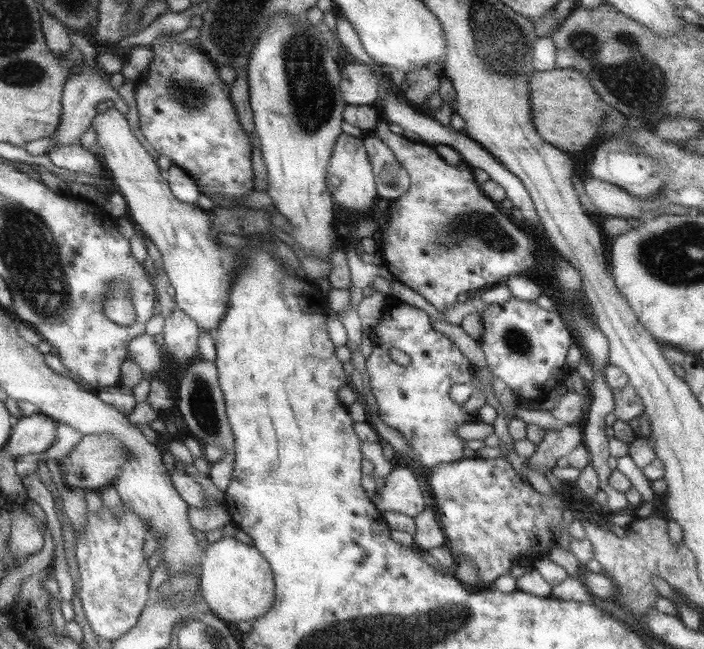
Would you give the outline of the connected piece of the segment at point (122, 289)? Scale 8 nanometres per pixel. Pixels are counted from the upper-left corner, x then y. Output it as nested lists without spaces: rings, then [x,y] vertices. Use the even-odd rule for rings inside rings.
[[[109,281],[108,284],[101,303],[103,314],[119,326],[129,326],[136,317],[136,311],[129,297],[129,285],[123,281]]]

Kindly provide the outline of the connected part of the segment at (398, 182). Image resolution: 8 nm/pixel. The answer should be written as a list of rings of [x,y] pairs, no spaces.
[[[373,135],[362,138],[365,152],[371,163],[373,181],[379,199],[391,202],[409,188],[410,178],[396,156]]]

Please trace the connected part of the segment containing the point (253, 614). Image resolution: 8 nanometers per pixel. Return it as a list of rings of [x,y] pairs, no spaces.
[[[223,536],[208,544],[200,563],[199,580],[203,600],[215,615],[221,620],[229,620],[229,622],[243,620],[245,624],[249,624],[269,611],[275,598],[273,576],[263,555],[253,545],[244,544],[236,540],[235,537]]]

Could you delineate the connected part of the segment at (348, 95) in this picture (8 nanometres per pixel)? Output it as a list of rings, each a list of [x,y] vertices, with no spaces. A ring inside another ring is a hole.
[[[361,62],[346,63],[340,67],[341,99],[346,104],[375,105],[378,102],[378,85],[373,70]]]

